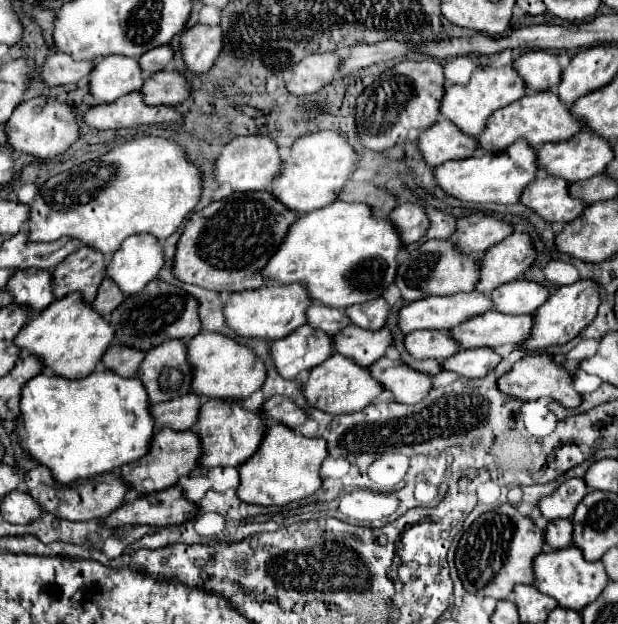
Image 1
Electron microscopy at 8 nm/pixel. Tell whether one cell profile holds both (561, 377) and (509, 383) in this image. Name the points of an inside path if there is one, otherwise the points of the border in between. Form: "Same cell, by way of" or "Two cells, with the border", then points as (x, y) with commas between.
Same cell, by way of (535, 375)

